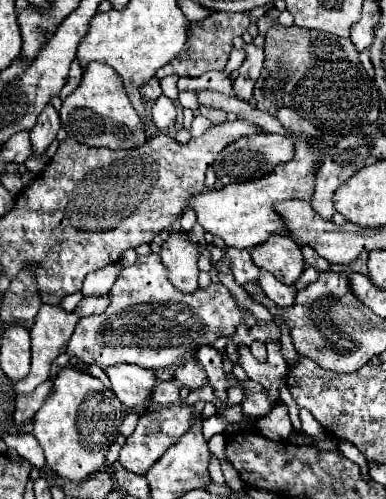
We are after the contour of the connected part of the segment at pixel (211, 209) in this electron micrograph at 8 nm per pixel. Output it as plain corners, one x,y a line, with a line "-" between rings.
281,108
277,112
277,118
283,124
283,128
287,128
291,132
291,138
295,140
293,160
277,164
263,178
255,178
245,184
235,182
235,184
223,186
221,190
205,190
203,194
199,194
197,198
191,200
191,208
197,212
197,222
203,226
203,230
211,232
213,236
223,238
227,246
251,248
251,246
265,242
265,238
271,232
289,236
289,232
285,228
285,220
275,210
275,204
283,202
283,200
291,200
291,198
311,202
311,198
313,198
315,168
319,166
323,152
327,150
327,146
323,144
323,138
321,138
321,130
309,126
309,122
305,122
301,116
293,114
293,110

